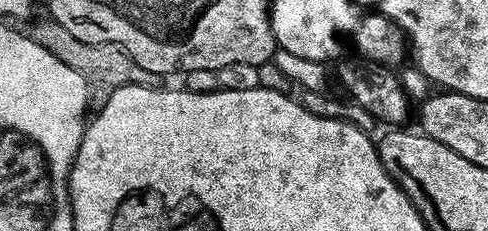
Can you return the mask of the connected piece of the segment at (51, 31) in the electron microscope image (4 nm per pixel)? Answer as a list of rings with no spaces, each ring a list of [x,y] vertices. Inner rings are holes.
[[[54,21],[46,22],[28,22],[26,24],[28,27],[25,27],[27,38],[44,47],[49,53],[53,53],[53,57],[65,61],[65,65],[69,65],[69,69],[77,69],[77,73],[81,73],[81,77],[85,77],[89,107],[92,112],[100,111],[105,105],[105,101],[109,101],[109,97],[113,97],[113,93],[117,93],[117,89],[122,87],[164,86],[164,76],[149,73],[149,69],[141,69],[141,65],[137,65],[137,61],[133,61],[133,57],[129,57],[129,53],[123,48],[117,47],[113,43],[77,41],[77,37],[73,37],[73,33],[69,33],[69,29],[65,29],[65,25]]]

